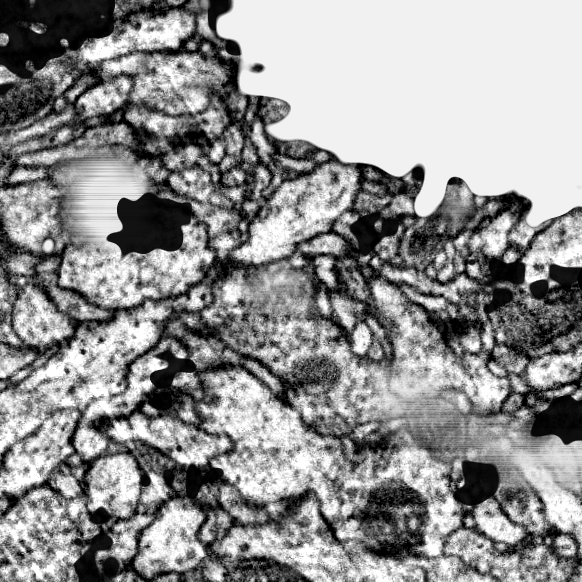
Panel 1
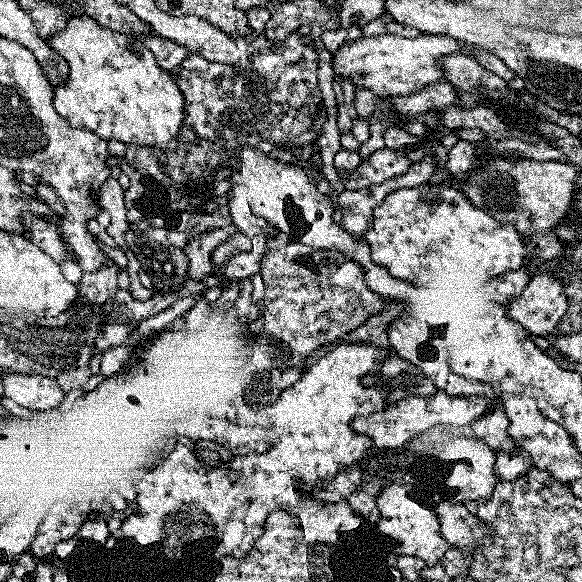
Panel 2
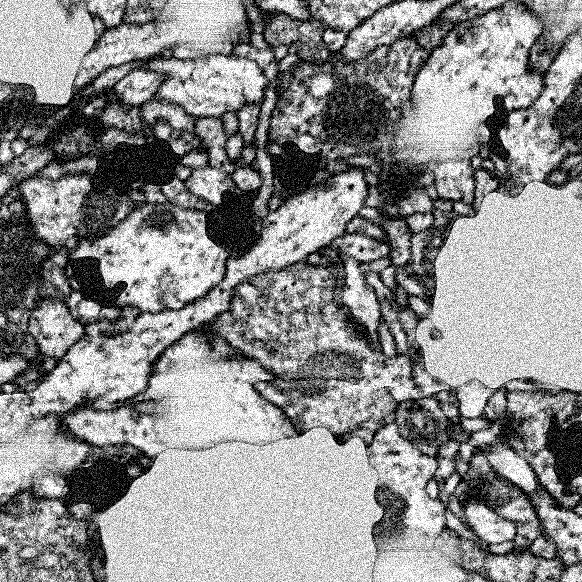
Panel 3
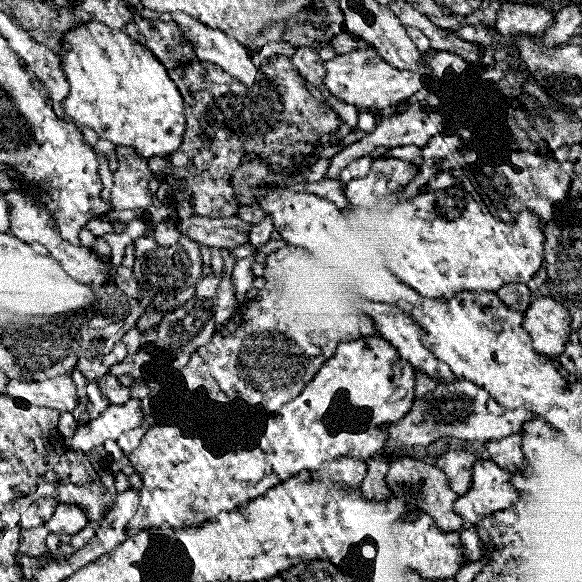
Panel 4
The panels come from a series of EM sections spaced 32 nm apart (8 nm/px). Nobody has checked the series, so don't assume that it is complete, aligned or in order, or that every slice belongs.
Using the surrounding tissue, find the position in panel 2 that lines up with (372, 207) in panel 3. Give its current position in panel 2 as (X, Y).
(226, 225)

